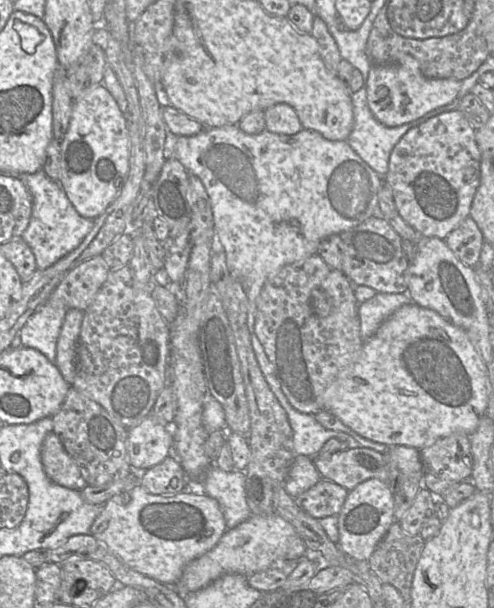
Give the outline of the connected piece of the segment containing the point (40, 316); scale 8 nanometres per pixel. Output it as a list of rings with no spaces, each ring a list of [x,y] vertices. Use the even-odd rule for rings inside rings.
[[[47,301],[20,329],[21,344],[35,348],[56,364],[56,347],[67,308],[61,301]]]

